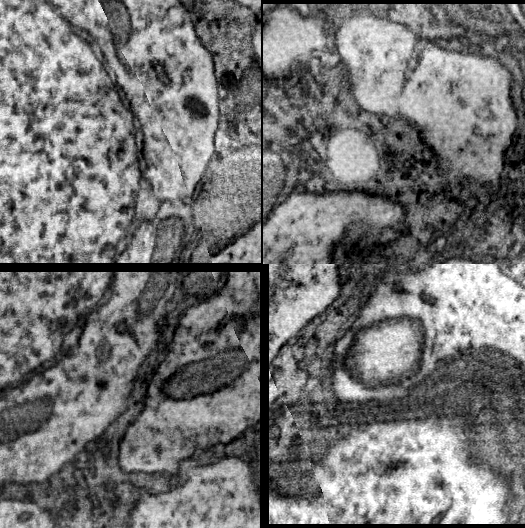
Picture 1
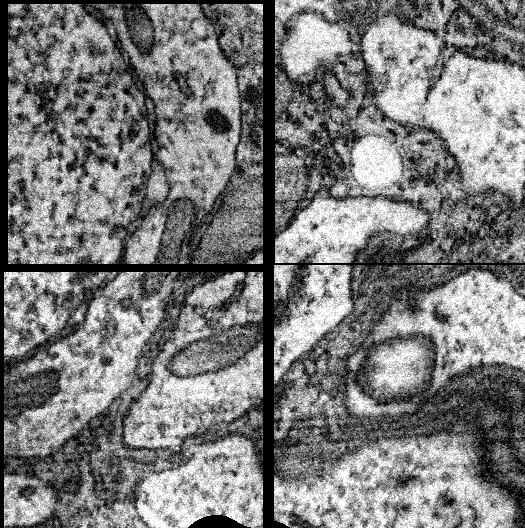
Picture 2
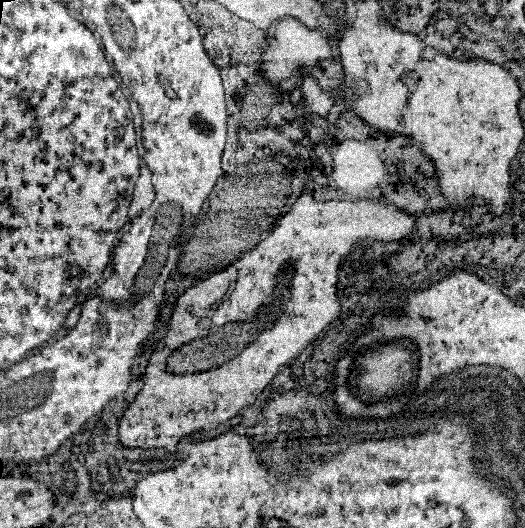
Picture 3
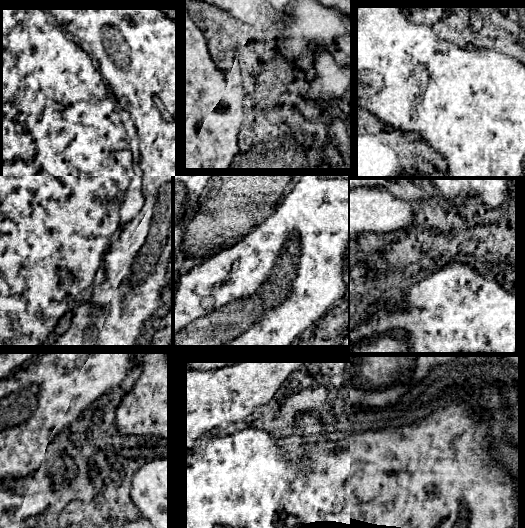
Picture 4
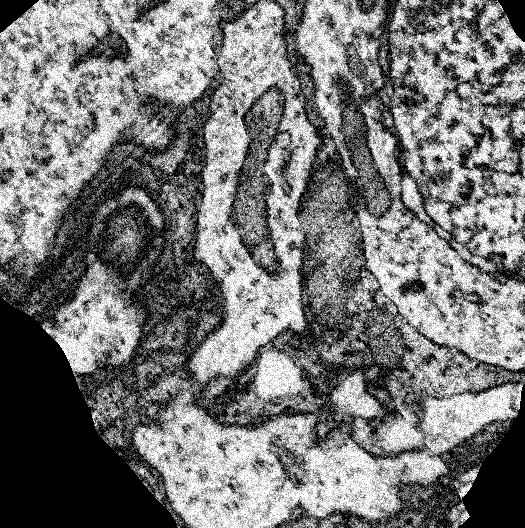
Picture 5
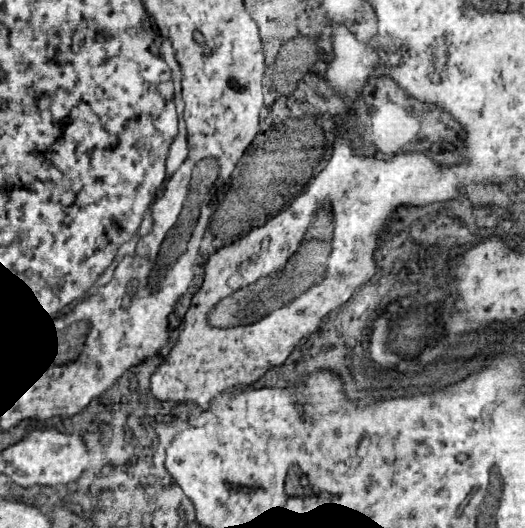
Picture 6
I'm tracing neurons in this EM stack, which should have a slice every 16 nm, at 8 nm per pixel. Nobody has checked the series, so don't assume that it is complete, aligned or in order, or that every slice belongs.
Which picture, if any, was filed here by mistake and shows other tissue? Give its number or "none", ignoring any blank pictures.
none

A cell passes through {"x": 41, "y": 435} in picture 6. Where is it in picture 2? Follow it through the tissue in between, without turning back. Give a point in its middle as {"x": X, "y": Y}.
{"x": 17, "y": 501}

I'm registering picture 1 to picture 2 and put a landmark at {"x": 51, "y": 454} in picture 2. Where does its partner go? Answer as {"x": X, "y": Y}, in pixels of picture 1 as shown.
{"x": 48, "y": 479}

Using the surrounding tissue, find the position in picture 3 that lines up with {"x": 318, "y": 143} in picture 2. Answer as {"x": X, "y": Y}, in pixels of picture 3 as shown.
{"x": 299, "y": 149}

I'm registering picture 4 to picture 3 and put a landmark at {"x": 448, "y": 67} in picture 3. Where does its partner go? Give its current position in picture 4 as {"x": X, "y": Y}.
{"x": 461, "y": 61}

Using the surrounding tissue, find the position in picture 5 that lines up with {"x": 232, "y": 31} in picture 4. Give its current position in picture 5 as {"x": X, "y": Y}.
{"x": 457, "y": 382}

